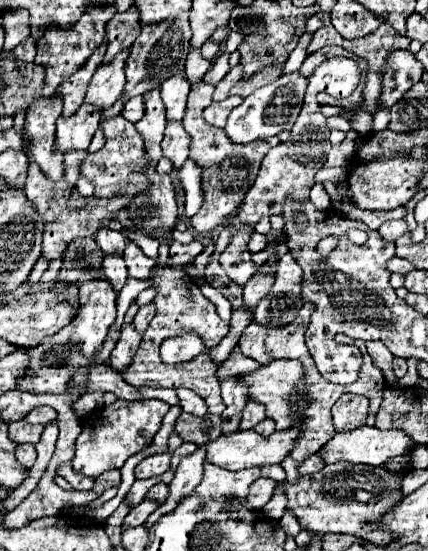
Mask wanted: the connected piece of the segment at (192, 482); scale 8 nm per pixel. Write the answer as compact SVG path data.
M203 446L197 448L195 454L191 454L191 456L187 456L187 458L181 460L179 468L175 470L175 478L173 478L171 484L169 484L169 496L167 496L167 500L151 514L151 516L147 518L147 522L145 522L145 528L147 528L147 530L149 530L163 514L169 514L171 510L175 510L175 506L177 506L185 496L189 496L189 494L195 490L195 486L201 482L201 476L203 476L203 464L205 464L205 460L203 460Z

